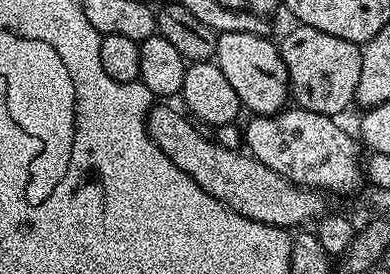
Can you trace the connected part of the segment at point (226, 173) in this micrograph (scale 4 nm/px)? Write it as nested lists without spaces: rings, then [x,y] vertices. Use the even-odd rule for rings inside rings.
[[[157,103],[149,110],[149,137],[157,144],[159,151],[163,151],[163,155],[167,155],[167,159],[171,159],[179,171],[191,175],[191,179],[195,179],[195,183],[199,183],[207,195],[219,199],[228,209],[234,209],[247,219],[287,230],[304,221],[312,222],[326,212],[326,198],[318,190],[294,185],[283,175],[271,171],[271,167],[250,157],[248,152],[236,153],[225,145],[217,145],[214,139],[204,138],[191,127],[189,117],[180,108],[172,109],[169,105],[172,104]]]

